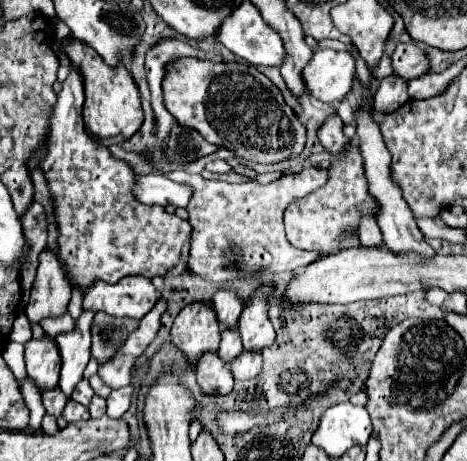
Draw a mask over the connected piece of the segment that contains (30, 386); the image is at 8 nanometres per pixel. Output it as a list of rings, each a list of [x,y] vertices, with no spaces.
[[[27,376],[27,378],[21,382],[19,390],[21,390],[21,394],[23,394],[23,400],[25,400],[29,412],[31,412],[31,424],[29,424],[29,426],[31,426],[33,430],[41,430],[41,418],[45,416],[45,408],[43,408],[43,404],[41,404],[41,392],[39,392],[39,388],[35,386],[33,378]]]

